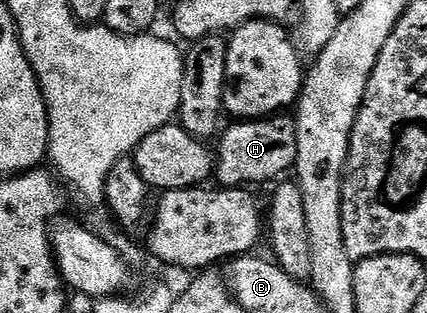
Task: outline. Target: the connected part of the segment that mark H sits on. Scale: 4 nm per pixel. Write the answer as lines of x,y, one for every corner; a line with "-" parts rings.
290,116
238,120
233,123
235,126
227,125
221,131
216,145
216,182
219,187
254,188
257,182
273,183
297,167
298,124
293,117
286,117

